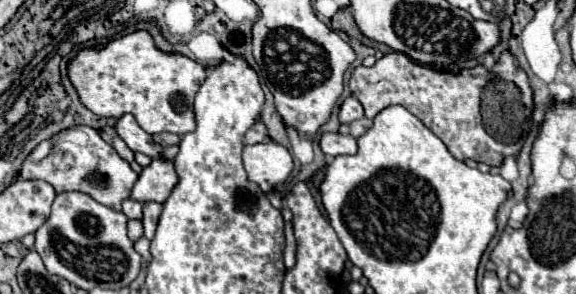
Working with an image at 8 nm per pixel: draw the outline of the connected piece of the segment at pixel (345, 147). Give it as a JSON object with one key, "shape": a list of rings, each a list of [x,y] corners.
{"shape":[[[326,132],[320,136],[320,148],[326,156],[340,156],[340,154],[354,154],[356,140],[350,134],[340,132]]]}

